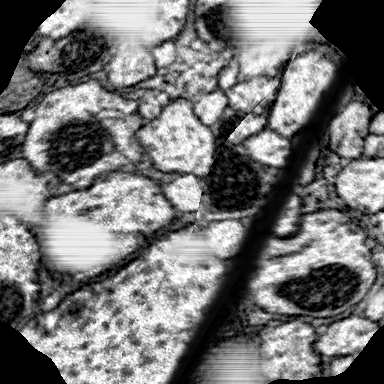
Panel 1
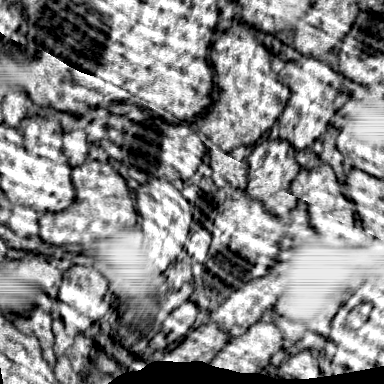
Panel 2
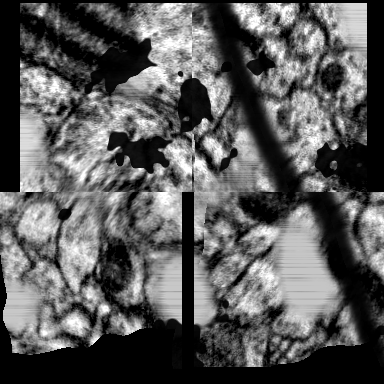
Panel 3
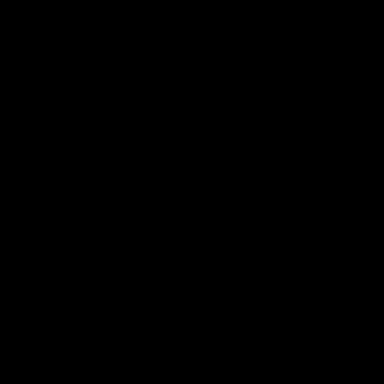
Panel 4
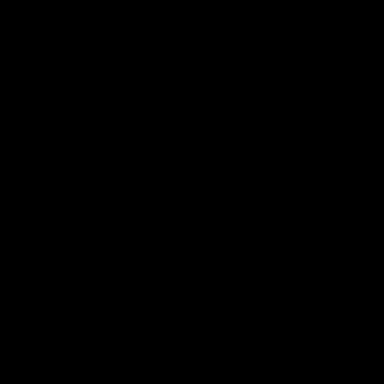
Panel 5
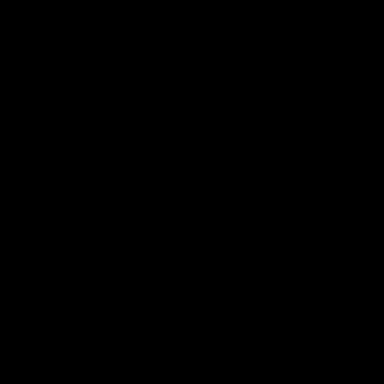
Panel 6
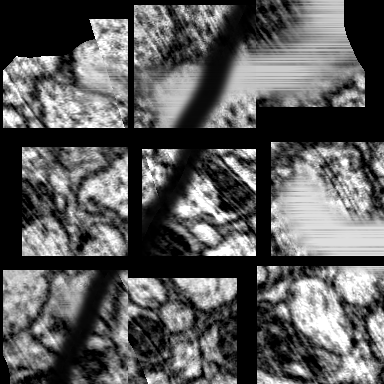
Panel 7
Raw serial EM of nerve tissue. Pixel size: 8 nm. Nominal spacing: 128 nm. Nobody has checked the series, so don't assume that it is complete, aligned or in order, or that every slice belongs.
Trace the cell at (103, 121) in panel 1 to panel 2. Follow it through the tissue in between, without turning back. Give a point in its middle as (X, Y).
(314, 95)

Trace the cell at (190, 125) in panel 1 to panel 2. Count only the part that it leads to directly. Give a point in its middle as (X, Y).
(272, 167)

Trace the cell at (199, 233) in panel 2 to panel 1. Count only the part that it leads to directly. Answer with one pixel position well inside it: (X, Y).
(272, 149)

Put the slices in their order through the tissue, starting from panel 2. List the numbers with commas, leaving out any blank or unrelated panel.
2, 7, 3, 1

